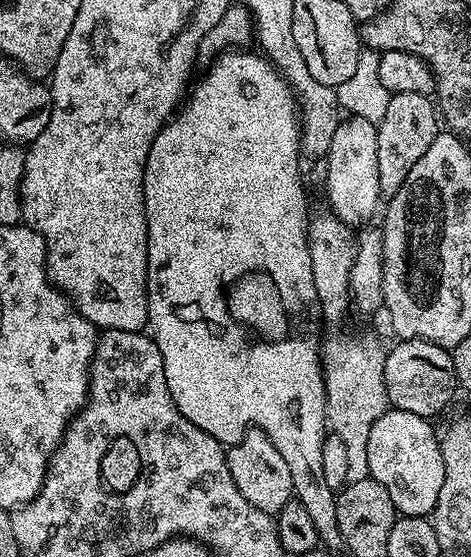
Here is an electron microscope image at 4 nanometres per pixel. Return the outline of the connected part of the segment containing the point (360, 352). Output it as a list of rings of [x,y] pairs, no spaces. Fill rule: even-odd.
[[[356,336],[353,340],[340,340],[337,344],[325,343],[322,348],[324,389],[328,392],[326,424],[331,435],[342,438],[342,443],[346,446],[346,478],[350,484],[369,479],[366,445],[370,442],[370,430],[374,430],[374,422],[378,422],[378,418],[382,418],[382,414],[390,408],[384,377],[385,355],[385,345],[380,345],[372,336]]]

